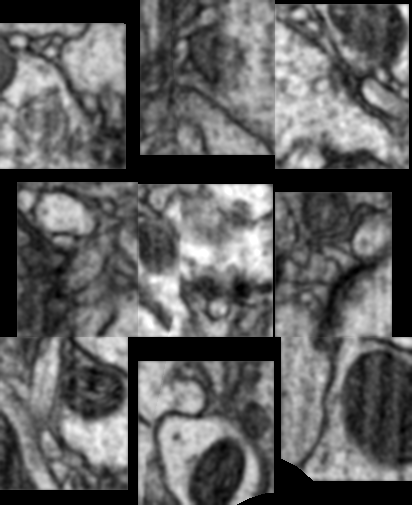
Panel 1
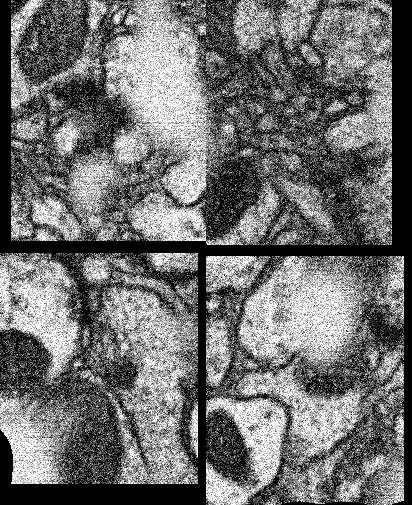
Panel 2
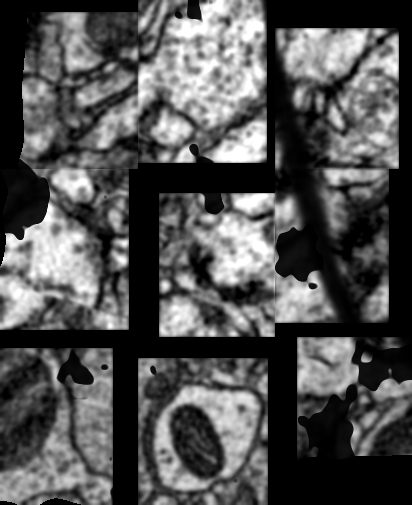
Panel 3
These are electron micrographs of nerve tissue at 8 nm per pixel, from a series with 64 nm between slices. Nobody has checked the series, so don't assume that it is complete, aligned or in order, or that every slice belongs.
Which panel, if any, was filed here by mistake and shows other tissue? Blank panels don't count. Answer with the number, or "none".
none

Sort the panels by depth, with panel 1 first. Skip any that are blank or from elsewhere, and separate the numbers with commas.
1, 3, 2

